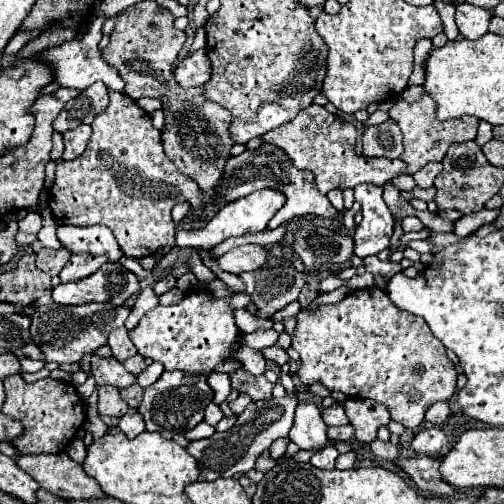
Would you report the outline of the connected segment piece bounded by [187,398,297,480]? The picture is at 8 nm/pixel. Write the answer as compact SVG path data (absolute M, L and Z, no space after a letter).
M271 398L261 402L251 402L243 414L235 420L235 426L227 432L215 432L209 438L193 440L187 444L187 452L197 460L197 468L203 480L217 480L235 474L245 474L255 466L255 460L261 452L265 452L273 440L279 436L287 436L293 426L293 412L297 406L297 398Z

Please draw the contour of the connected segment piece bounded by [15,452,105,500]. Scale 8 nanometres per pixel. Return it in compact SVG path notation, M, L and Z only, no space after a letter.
M67 452L61 454L31 454L17 456L17 466L27 472L43 490L59 498L89 500L105 496L93 478L83 472L83 466L69 458Z

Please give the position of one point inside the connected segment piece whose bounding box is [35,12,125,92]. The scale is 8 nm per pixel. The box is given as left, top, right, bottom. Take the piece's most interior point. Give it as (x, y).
(77, 64)

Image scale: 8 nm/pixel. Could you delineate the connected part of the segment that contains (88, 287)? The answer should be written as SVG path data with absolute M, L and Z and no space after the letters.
M119 262L103 264L89 278L59 284L53 288L53 300L57 304L89 304L111 302L121 306L127 298L139 292L139 278L123 268Z

